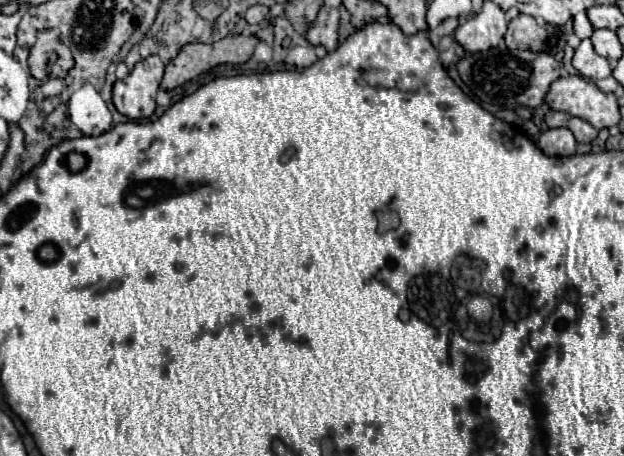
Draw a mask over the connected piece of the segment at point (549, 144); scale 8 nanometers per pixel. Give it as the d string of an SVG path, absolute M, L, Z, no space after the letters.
M549 128L539 138L539 148L547 156L571 156L575 154L577 140L569 128Z

